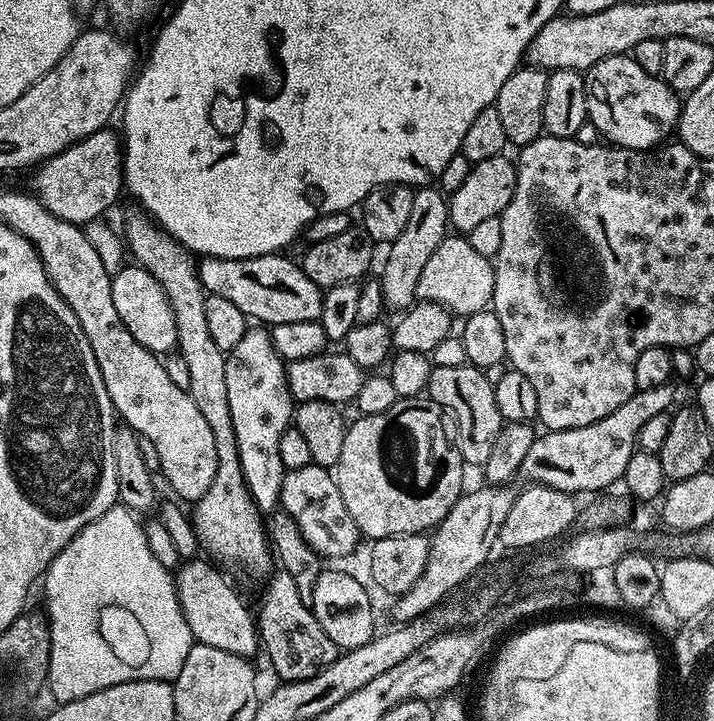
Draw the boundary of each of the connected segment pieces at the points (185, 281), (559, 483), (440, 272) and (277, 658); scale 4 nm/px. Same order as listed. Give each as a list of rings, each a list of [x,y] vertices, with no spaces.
[[[132,212],[126,216],[123,228],[125,227],[124,232],[128,235],[127,251],[136,259],[133,261],[139,267],[148,271],[160,283],[174,310],[178,352],[181,352],[179,355],[190,370],[188,391],[192,393],[198,410],[202,410],[206,422],[210,422],[210,426],[216,430],[218,466],[214,482],[210,482],[210,490],[206,490],[206,494],[202,494],[202,498],[195,501],[196,513],[192,516],[192,528],[196,531],[197,538],[204,543],[206,551],[213,552],[224,560],[233,560],[238,567],[245,568],[252,576],[267,577],[274,568],[274,552],[270,547],[265,521],[264,524],[260,521],[262,513],[254,502],[242,470],[230,414],[230,398],[227,394],[226,352],[218,346],[218,342],[214,342],[210,334],[210,322],[206,322],[208,296],[199,280],[197,257],[173,236],[168,235],[151,216],[140,212]]]
[[[667,383],[654,390],[637,390],[629,400],[622,402],[622,406],[618,406],[618,410],[614,410],[614,414],[598,422],[590,422],[590,426],[557,432],[548,430],[537,435],[534,446],[530,446],[522,462],[519,479],[524,479],[528,484],[541,484],[573,494],[600,494],[611,489],[608,487],[615,480],[616,483],[623,481],[626,462],[630,462],[630,458],[637,452],[639,434],[646,422],[673,407],[672,387],[671,383]]]
[[[448,234],[427,259],[423,267],[422,276],[418,278],[416,295],[420,300],[429,300],[435,304],[442,305],[449,312],[460,318],[467,318],[472,312],[483,312],[492,303],[492,291],[494,290],[494,278],[496,270],[493,261],[489,257],[478,254],[474,246],[463,235]]]
[[[283,570],[277,571],[268,582],[268,593],[264,596],[260,616],[258,612],[258,636],[262,641],[263,651],[264,648],[268,651],[268,660],[272,663],[273,670],[281,676],[281,681],[293,684],[314,678],[314,674],[336,661],[336,644],[330,642],[330,634],[326,634],[322,626],[318,626],[318,618],[314,618],[310,605],[302,602],[290,574]]]

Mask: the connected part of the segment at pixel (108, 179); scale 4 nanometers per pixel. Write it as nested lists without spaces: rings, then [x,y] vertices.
[[[108,131],[90,134],[80,143],[72,144],[58,155],[43,161],[35,169],[37,172],[31,191],[50,214],[71,224],[88,226],[91,220],[101,218],[116,204],[116,195],[122,184],[122,148],[117,133],[115,136]]]

